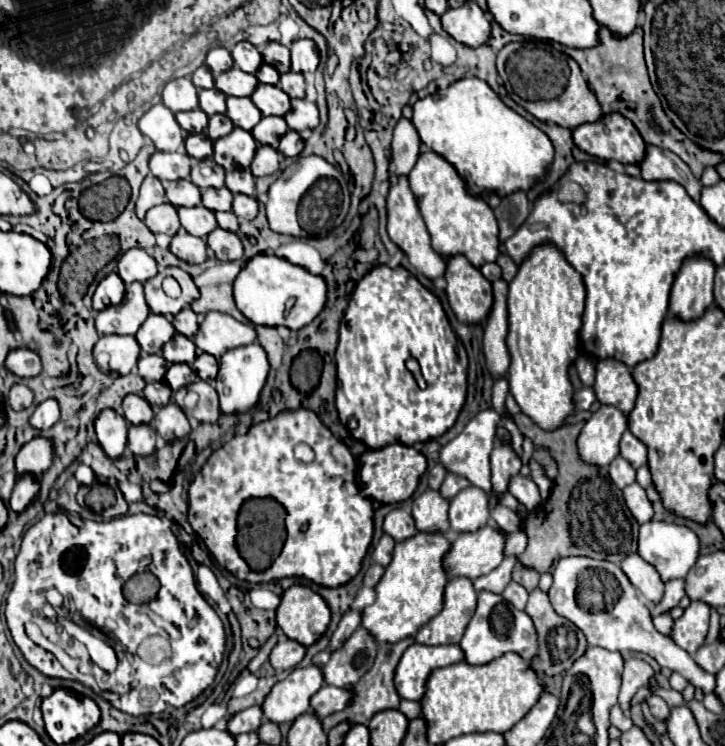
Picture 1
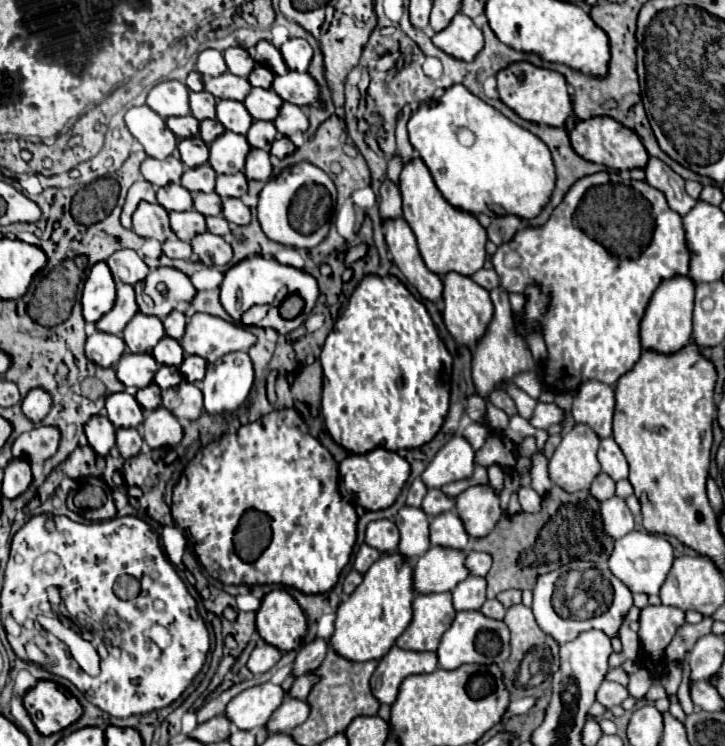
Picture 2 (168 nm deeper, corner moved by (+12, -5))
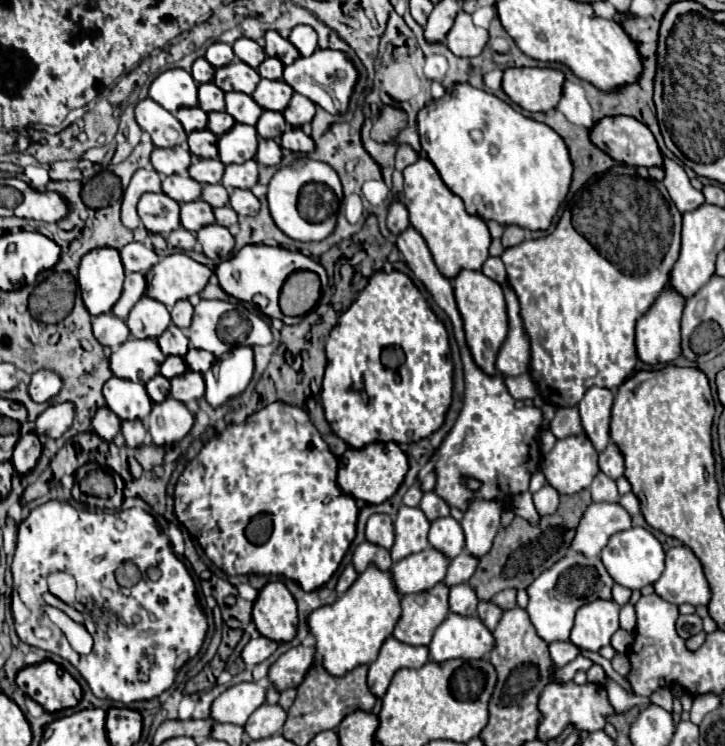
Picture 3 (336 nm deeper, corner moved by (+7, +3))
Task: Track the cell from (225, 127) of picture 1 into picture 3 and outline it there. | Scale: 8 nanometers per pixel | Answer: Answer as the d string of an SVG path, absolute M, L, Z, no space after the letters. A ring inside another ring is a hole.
M209 112L209 124L207 124L207 128L213 134L223 136L225 132L229 132L233 128L233 124L235 124L235 120L227 112Z

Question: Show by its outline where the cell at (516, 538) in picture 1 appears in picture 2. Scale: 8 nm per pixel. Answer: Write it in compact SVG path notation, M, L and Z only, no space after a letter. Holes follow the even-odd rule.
M468 552L466 566L474 576L486 576L492 568L492 556L488 552Z

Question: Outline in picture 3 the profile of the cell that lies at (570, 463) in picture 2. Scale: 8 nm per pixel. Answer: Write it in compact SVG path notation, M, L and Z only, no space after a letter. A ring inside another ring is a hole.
M585 434L557 440L555 448L543 456L543 474L559 494L575 494L589 488L599 472L597 452Z

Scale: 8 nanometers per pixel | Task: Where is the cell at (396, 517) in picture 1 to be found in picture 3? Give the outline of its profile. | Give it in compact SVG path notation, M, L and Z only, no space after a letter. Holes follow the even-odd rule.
M373 514L367 520L367 528L365 528L365 536L367 542L383 546L383 548L391 548L393 540L395 540L395 532L393 532L393 522L387 514Z

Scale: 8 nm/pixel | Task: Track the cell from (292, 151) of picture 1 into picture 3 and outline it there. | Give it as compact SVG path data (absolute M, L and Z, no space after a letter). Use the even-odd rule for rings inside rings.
M287 128L281 136L281 146L293 152L313 152L315 142L301 128Z

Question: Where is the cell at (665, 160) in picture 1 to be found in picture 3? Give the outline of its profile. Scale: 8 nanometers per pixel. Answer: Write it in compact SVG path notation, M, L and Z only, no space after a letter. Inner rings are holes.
M665 158L663 170L665 170L665 180L663 180L663 184L665 184L671 200L675 202L675 206L677 206L681 212L693 212L695 208L699 208L699 206L705 202L703 192L701 192L701 190L695 190L695 188L691 186L689 176L685 174L685 170L683 170L677 162Z

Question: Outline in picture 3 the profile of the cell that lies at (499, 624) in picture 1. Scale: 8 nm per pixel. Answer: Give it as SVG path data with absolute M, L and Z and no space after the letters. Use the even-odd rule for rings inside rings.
M449 614L435 630L433 640L429 642L427 650L429 650L429 658L435 662L445 662L445 660L453 660L453 658L461 658L461 660L479 660L485 654L491 652L491 648L495 646L493 642L493 634L485 628L485 624L477 618L477 616L459 616L459 614Z

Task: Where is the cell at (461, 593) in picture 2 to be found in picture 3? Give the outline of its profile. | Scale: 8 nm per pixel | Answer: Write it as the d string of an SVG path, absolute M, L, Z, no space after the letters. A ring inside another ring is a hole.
M459 584L453 586L449 590L449 610L453 614L461 614L461 616L473 616L477 612L477 596L475 592L469 588L469 584Z

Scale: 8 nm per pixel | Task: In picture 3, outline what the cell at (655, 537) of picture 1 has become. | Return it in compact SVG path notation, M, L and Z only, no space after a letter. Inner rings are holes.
M629 528L609 538L609 544L601 552L601 562L605 564L609 576L613 576L615 584L621 584L629 590L641 590L661 576L665 568L665 552L661 542L645 528Z

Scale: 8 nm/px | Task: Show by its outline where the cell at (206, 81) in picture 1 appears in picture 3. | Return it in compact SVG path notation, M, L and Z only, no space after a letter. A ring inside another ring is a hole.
M197 58L195 64L193 64L193 78L199 82L199 84L205 84L205 82L211 82L213 80L213 72L215 68L205 60L205 58Z

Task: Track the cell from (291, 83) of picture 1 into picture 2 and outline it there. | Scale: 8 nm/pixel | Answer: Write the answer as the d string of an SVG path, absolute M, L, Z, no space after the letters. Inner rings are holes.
M288 72L284 76L276 76L272 82L272 90L286 102L304 106L304 104L314 104L320 106L318 102L318 86L312 80L310 74L306 72Z

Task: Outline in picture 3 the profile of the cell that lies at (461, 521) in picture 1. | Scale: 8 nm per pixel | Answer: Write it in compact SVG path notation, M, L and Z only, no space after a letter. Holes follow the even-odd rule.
M451 516L433 520L429 530L429 544L441 554L445 554L449 560L453 560L465 546L465 536L459 522Z

